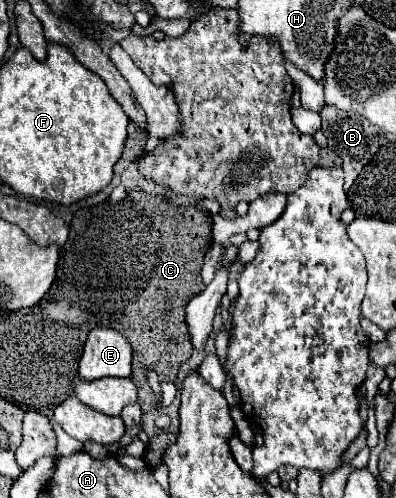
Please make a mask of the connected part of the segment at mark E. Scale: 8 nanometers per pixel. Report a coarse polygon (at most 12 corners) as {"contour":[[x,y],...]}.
{"contour":[[113,330],[87,336],[79,376],[131,376],[131,344]]}

